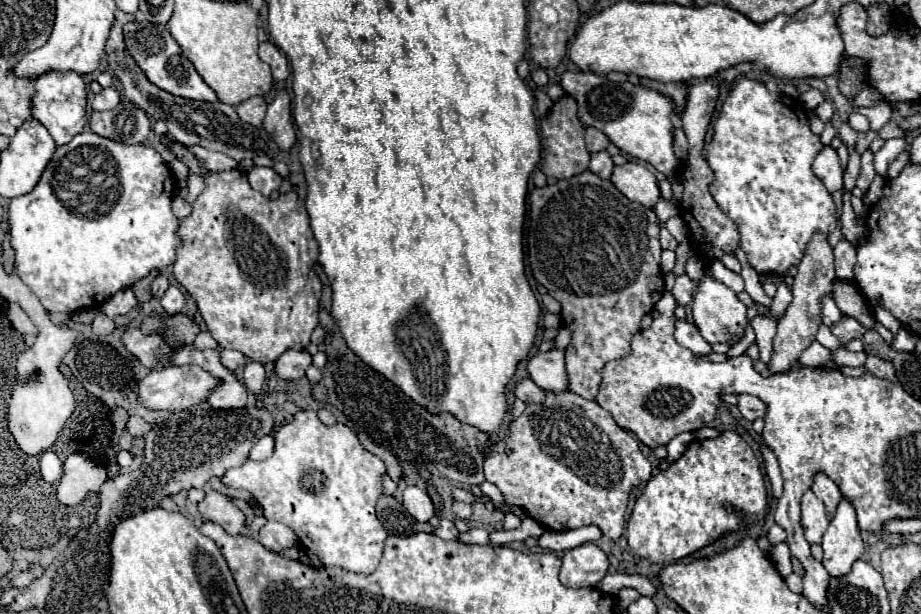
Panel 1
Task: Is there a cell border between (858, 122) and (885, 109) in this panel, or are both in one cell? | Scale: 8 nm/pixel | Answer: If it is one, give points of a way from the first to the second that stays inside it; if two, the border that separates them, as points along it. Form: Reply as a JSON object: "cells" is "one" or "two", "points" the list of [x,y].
{"cells":"two","points":[[854,111],[859,111],[861,114],[863,114],[863,116],[866,116],[869,119],[870,129]]}

